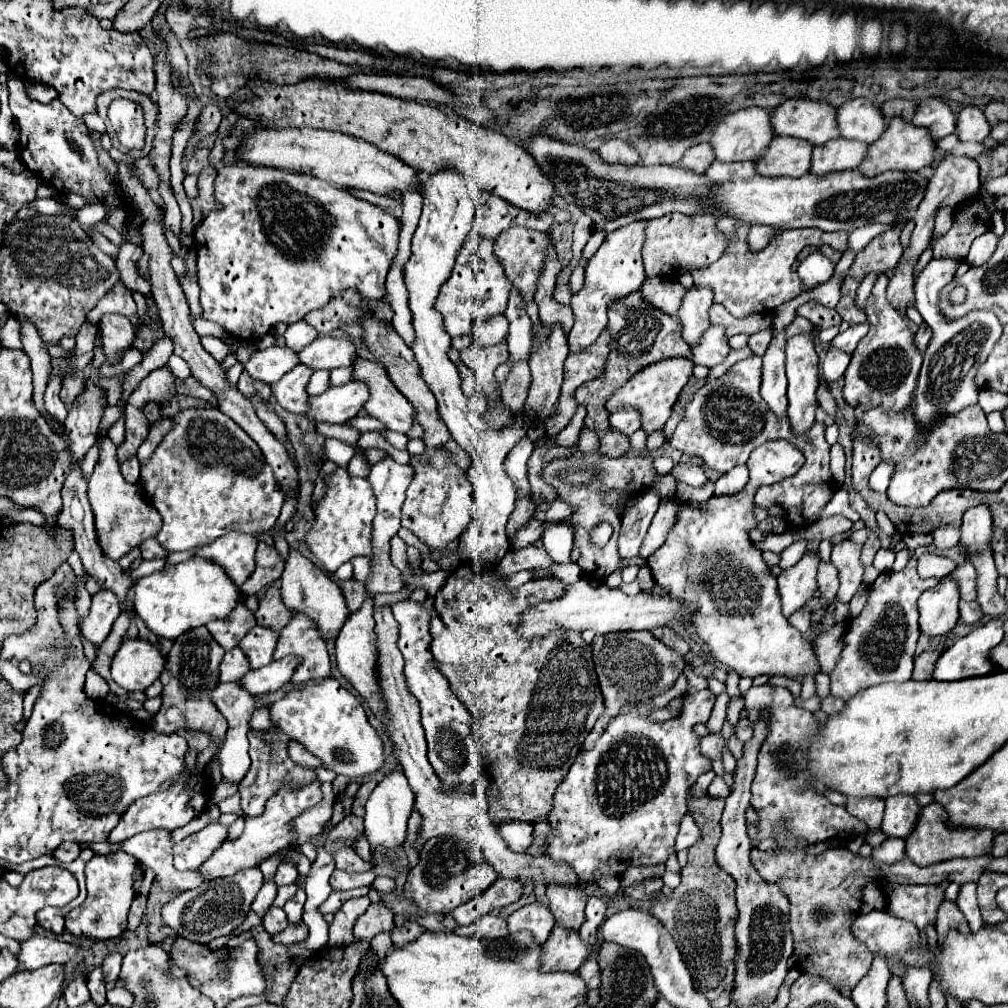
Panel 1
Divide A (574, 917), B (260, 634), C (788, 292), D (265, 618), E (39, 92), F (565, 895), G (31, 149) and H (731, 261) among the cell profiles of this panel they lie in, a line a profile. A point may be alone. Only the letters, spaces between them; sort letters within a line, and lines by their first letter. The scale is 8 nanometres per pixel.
A F
B
C H
D
E
G

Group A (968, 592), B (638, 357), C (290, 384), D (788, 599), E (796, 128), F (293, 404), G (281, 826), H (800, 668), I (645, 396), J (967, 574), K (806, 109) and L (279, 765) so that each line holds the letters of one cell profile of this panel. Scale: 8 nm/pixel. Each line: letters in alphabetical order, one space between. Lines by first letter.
A J
B
C F
D
E K
G
H
I
L

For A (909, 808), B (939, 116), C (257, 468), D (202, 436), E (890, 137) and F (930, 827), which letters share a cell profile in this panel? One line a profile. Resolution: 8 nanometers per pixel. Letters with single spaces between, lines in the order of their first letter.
A
B
C D
E
F

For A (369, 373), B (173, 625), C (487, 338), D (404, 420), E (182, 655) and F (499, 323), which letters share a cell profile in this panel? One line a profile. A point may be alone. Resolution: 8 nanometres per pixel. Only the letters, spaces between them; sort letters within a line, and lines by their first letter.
A D
B
C F
E

